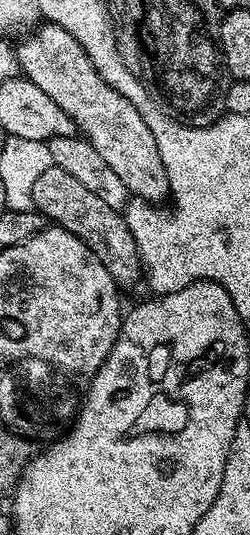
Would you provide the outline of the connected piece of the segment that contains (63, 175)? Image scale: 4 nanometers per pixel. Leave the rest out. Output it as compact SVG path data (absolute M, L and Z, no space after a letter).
M54 165L46 168L46 172L42 172L42 176L38 176L38 181L34 183L32 205L45 219L84 241L98 256L98 260L102 260L117 287L135 284L136 274L138 278L138 255L123 213L94 196L94 192L90 192L90 188L86 188L86 184L82 184L77 177L70 176L70 172L62 172L62 168Z

